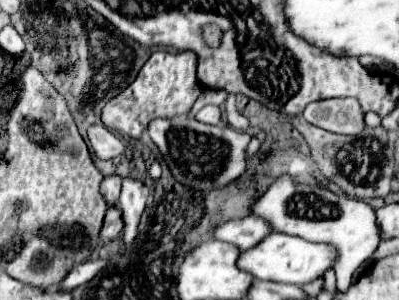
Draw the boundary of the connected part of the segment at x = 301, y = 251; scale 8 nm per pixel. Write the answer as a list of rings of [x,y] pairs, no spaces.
[[[281,232],[267,234],[263,242],[249,250],[241,250],[237,266],[239,270],[245,270],[257,280],[271,280],[271,282],[285,282],[285,284],[307,284],[327,272],[327,268],[333,266],[335,260],[335,250],[327,244],[313,244],[297,236],[287,236]]]

